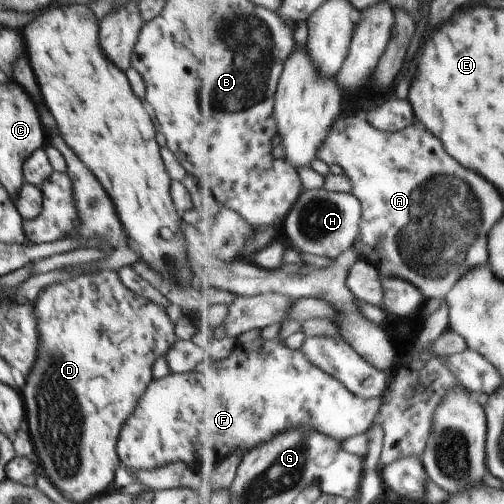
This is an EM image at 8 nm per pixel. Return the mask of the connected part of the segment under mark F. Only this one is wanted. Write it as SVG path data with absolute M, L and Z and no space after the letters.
M262 336L253 343L232 343L228 345L221 351L213 354L208 365L202 366L194 371L184 374L170 373L160 380L152 380L146 387L145 392L142 393L140 401L134 407L133 413L130 414L129 418L122 425L116 441L116 452L122 465L132 470L152 470L162 465L169 465L170 463L184 463L193 470L208 475L209 478L220 478L226 474L226 464L229 457L238 450L239 446L246 451L256 449L257 446L262 446L265 442L277 437L277 434L284 433L290 429L297 429L302 425L312 425L315 429L320 430L321 433L341 441L348 440L348 438L352 438L356 434L366 433L375 421L380 418L383 399L383 397L367 399L354 394L354 391L351 391L341 380L326 372L321 366L316 366L308 358L308 355L303 349L290 348L282 336L274 340L268 340Z

